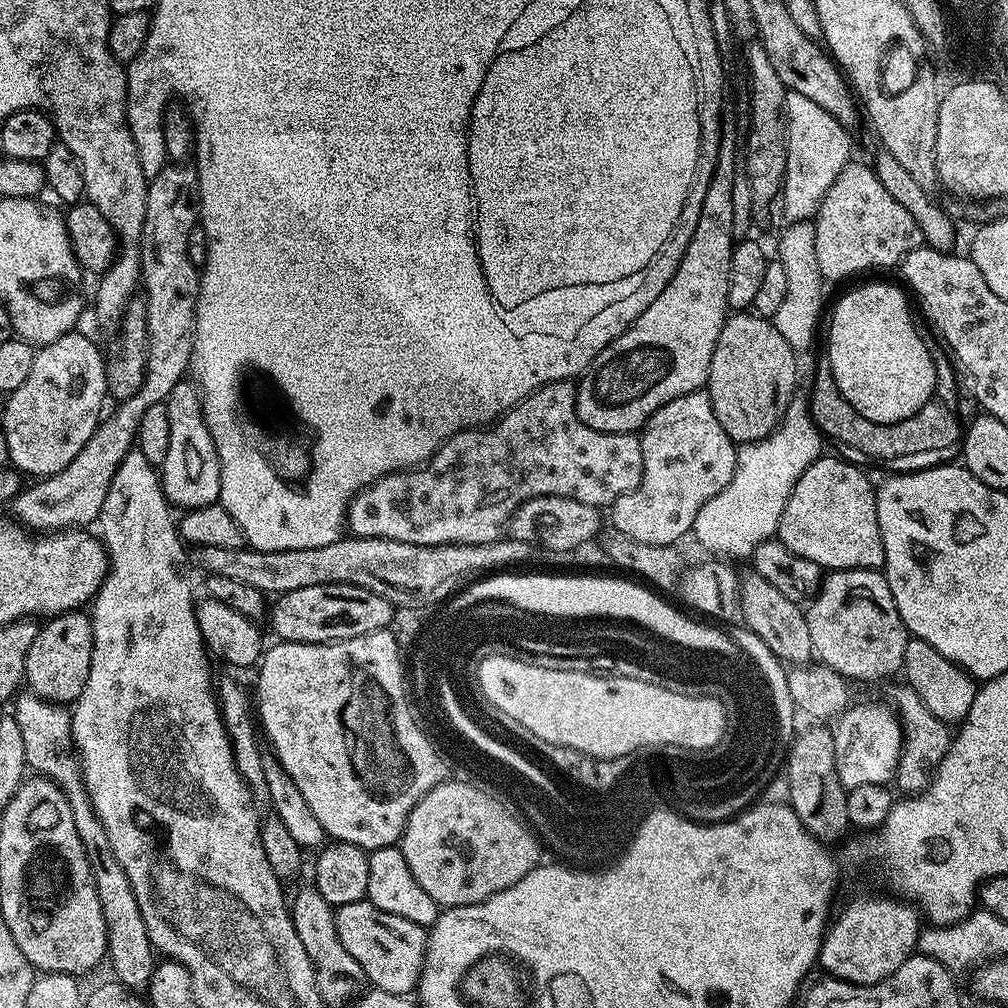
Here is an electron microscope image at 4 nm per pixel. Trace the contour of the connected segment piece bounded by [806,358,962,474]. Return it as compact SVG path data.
M820 358L816 364L816 377L812 380L812 393L807 393L808 411L812 422L830 441L837 440L872 460L877 460L892 474L920 472L924 468L936 468L940 464L955 461L962 452L962 421L949 405L933 398L918 414L893 424L870 422L842 398L830 370L830 362Z

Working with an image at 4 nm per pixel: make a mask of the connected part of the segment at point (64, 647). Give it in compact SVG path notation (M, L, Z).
M87 611L61 612L47 622L39 625L34 642L30 646L30 654L26 654L24 680L31 691L50 700L54 704L71 705L82 694L86 686L86 678L90 678L90 658L92 657L92 617Z

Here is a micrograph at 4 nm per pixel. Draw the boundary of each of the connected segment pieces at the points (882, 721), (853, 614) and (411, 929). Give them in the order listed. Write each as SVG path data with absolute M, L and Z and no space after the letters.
M853 703L835 721L834 758L838 782L844 788L863 784L888 784L896 779L896 767L904 745L904 732L900 729L900 717L884 704Z
M849 566L829 573L829 576L827 573L823 577L820 591L812 597L806 608L812 651L818 657L819 663L832 668L849 682L884 680L895 672L897 675L904 667L910 633L902 622L902 614L898 614L894 594L890 594L890 586L883 571L873 570L868 566Z
M366 898L339 905L335 914L338 938L342 938L342 946L362 966L371 987L399 996L417 991L428 945L425 925L410 922L410 918L398 918L398 914L386 914L386 910L378 910Z

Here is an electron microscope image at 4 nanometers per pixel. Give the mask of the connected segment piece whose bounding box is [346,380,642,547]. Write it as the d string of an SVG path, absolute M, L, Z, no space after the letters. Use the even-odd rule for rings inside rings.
M559 380L553 384L544 384L540 387L537 392L531 392L525 400L520 401L508 412L505 412L499 420L495 421L491 426L481 426L478 428L471 429L466 432L459 432L451 436L441 448L437 448L431 458L427 462L411 469L405 470L403 472L391 472L386 474L382 478L378 478L370 486L366 486L362 491L356 494L351 502L348 503L348 515L346 517L346 528L351 535L361 536L362 538L386 538L387 540L393 540L394 542L406 542L407 544L413 544L414 546L442 546L443 544L489 544L495 540L501 539L502 529L507 525L508 519L514 514L514 510L518 510L518 506L522 506L522 502L526 502L530 498L538 498L539 496L557 496L558 498L574 498L574 502L586 502L591 508L600 510L603 509L603 504L605 506L610 506L614 503L618 497L622 494L630 494L635 490L638 485L642 482L642 446L640 445L639 435L630 432L599 432L594 430L590 426L586 426L586 422L582 422L582 418L578 418L576 413L576 384L572 380Z

